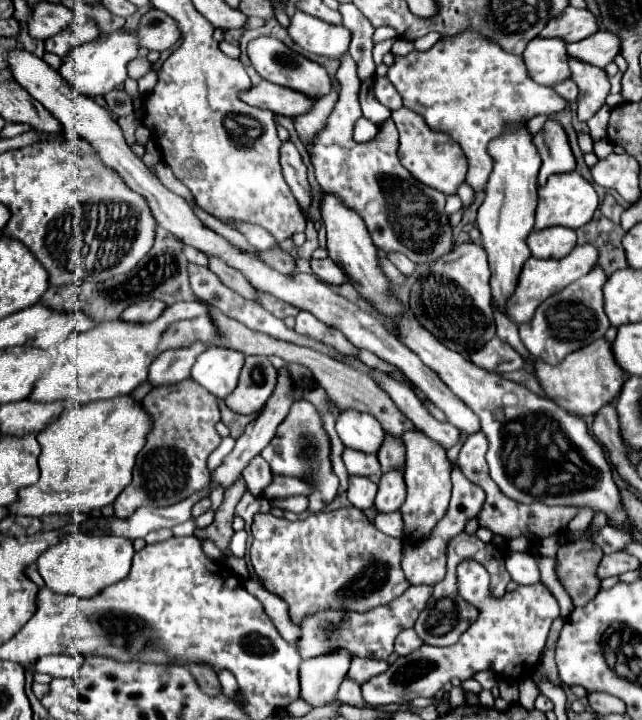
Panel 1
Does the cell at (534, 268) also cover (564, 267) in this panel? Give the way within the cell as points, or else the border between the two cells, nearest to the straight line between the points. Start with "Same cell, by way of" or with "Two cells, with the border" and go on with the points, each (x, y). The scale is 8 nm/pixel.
Same cell, by way of (540, 279)

